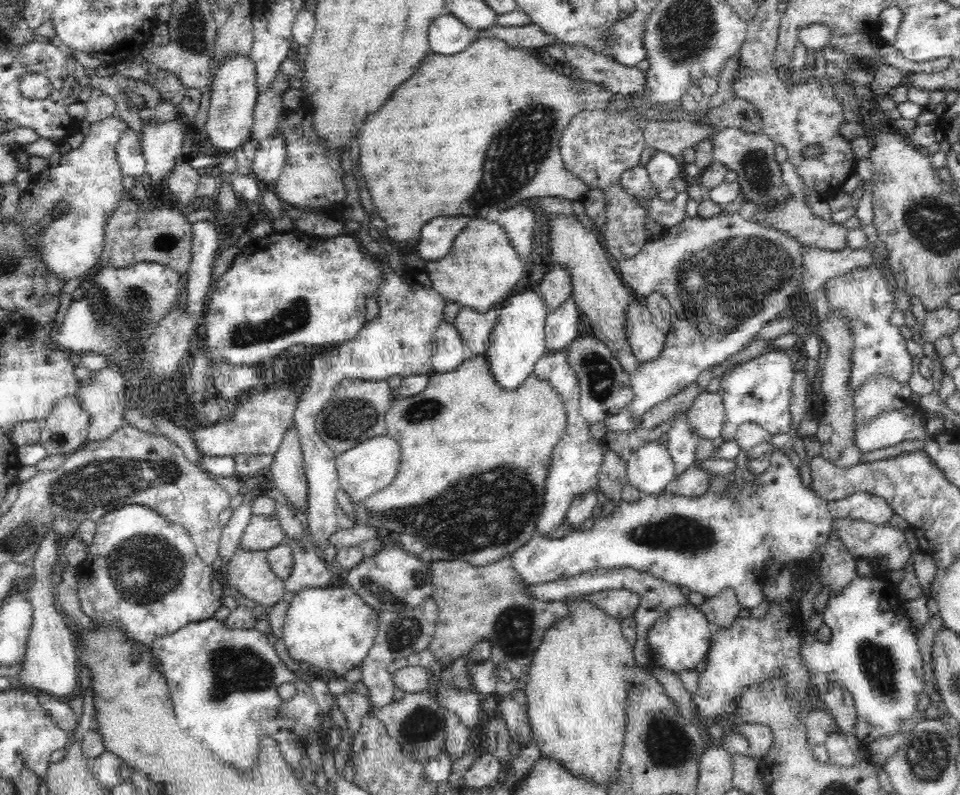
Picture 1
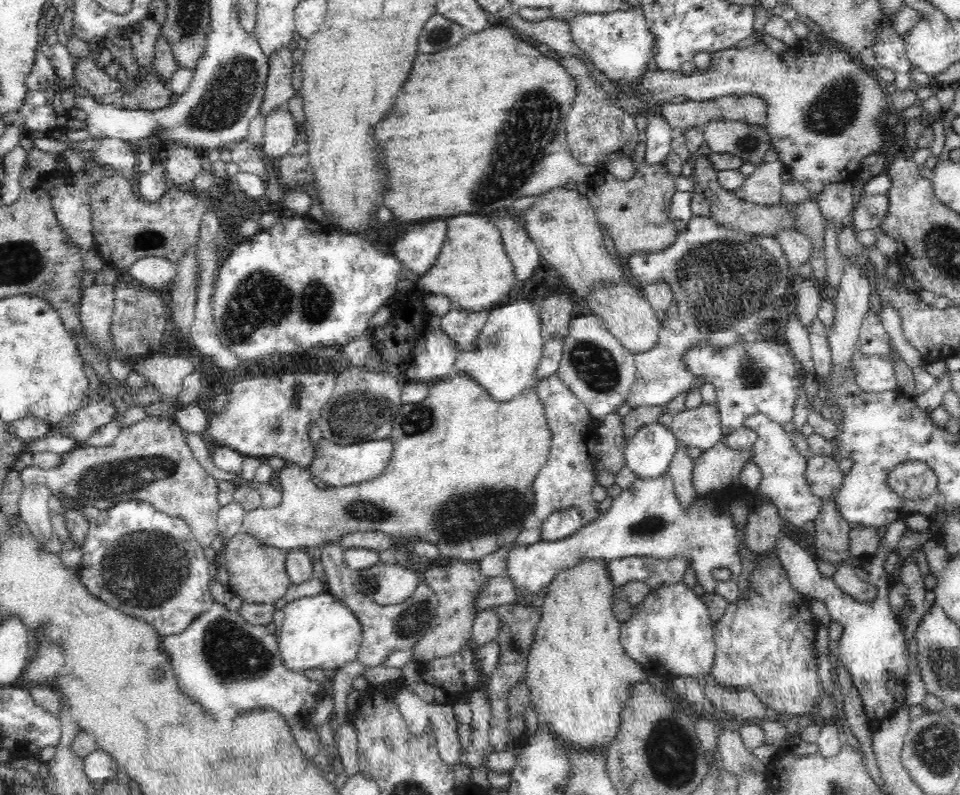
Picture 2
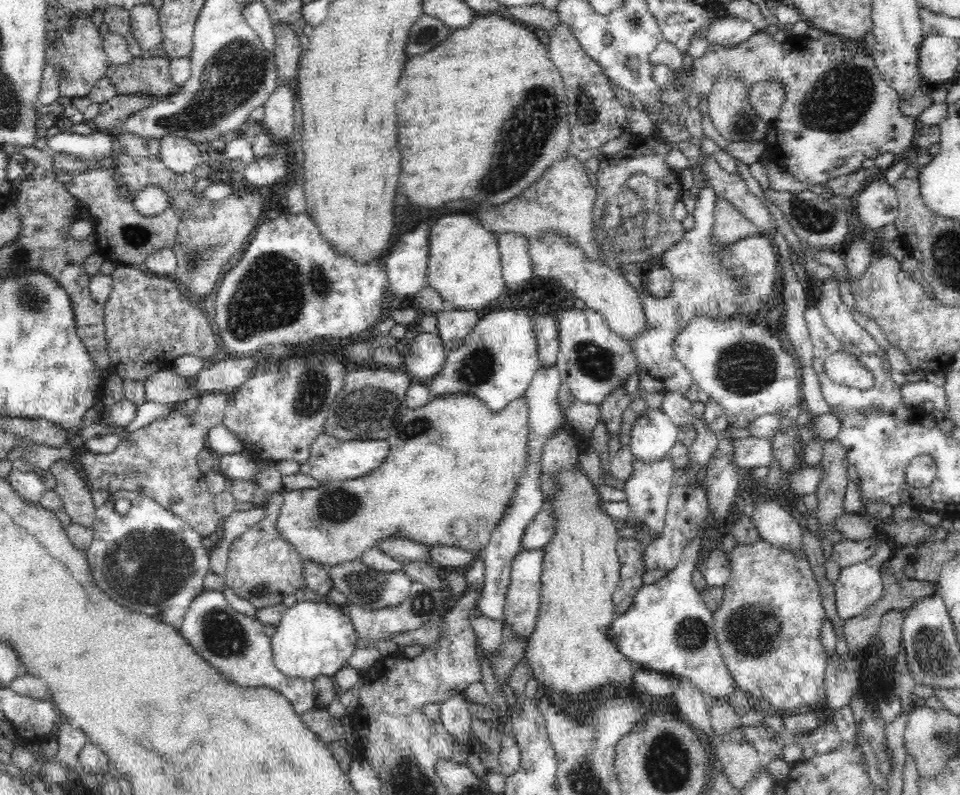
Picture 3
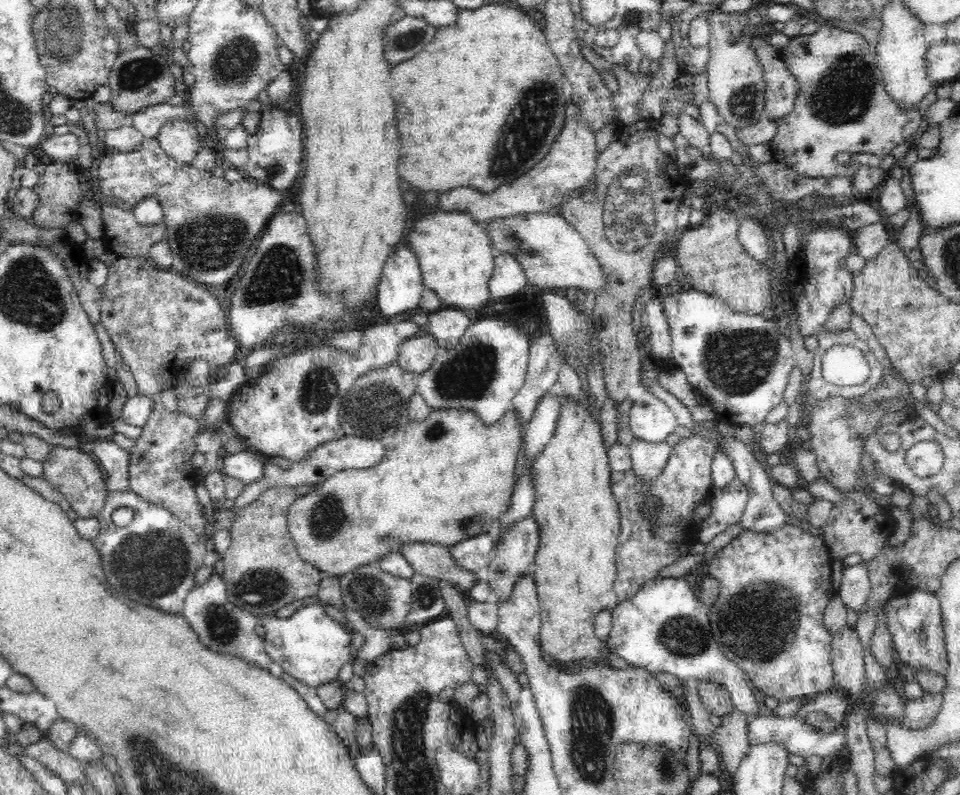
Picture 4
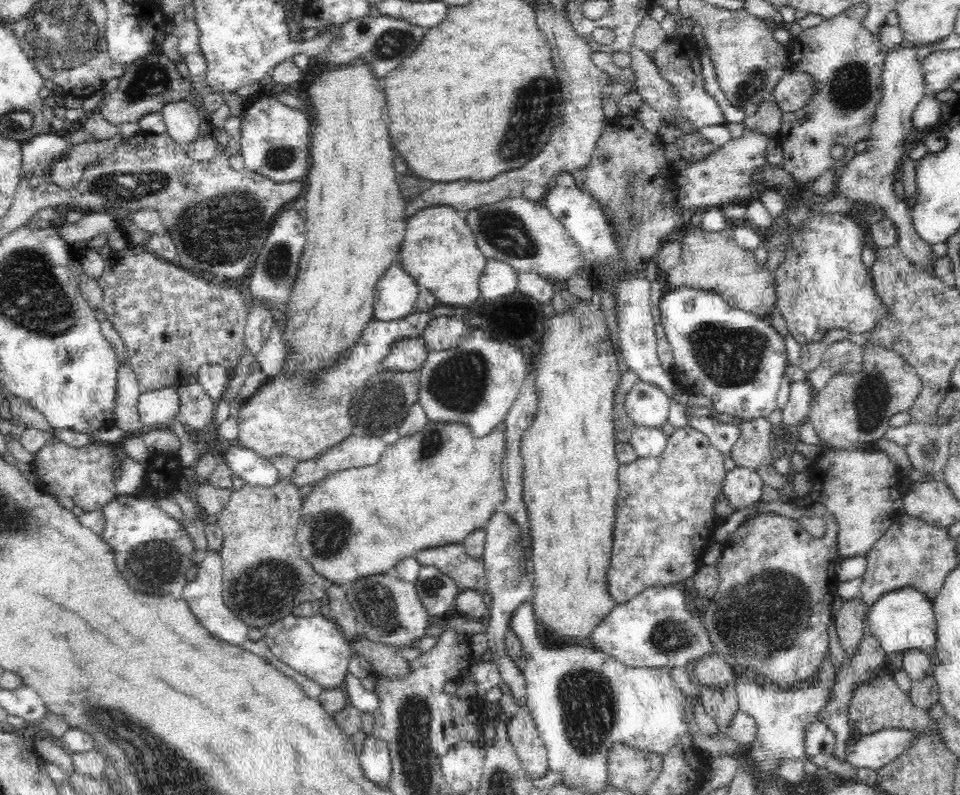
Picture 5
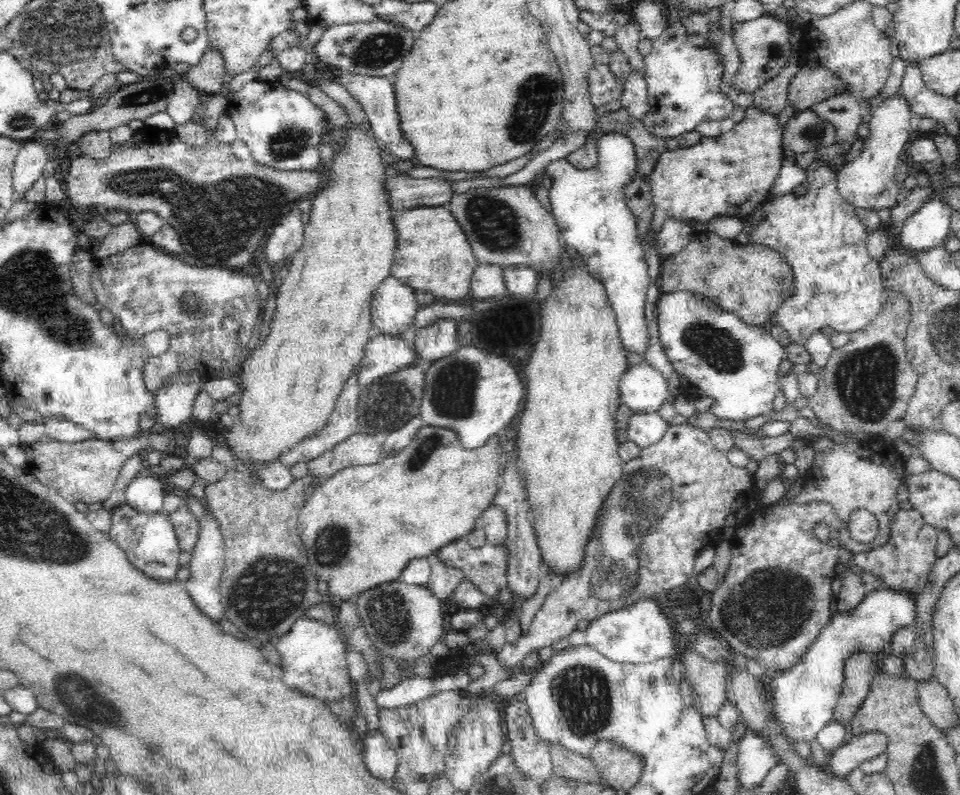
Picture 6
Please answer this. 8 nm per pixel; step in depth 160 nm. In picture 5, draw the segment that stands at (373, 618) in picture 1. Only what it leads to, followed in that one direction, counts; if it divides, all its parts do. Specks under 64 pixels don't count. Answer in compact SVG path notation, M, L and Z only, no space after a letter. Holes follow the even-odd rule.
M290 613L265 628L263 635L262 640L272 654L282 663L292 667L292 670L320 684L323 689L344 687L344 680L349 673L349 663L354 653L351 651L350 642L344 638L328 614L302 618Z

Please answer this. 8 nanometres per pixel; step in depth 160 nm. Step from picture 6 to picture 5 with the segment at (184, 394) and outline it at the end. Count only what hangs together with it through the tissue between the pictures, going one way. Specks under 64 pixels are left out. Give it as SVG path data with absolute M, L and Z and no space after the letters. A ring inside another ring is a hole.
M176 386L141 392L139 399L138 413L144 427L142 432L152 430L160 423L171 424L180 412L180 398Z

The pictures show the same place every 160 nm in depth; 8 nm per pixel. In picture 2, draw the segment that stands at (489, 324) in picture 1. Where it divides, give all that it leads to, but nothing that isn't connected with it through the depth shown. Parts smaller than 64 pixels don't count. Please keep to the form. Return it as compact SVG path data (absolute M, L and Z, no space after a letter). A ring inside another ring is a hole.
M451 308L441 316L441 328L456 343L456 349L470 351L477 345L476 338L488 314L489 310L467 311Z

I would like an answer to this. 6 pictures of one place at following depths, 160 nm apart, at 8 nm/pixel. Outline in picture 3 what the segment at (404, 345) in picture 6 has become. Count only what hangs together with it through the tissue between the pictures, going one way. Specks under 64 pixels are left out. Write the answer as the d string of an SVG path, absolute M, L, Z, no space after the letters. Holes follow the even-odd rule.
M420 331L403 350L405 371L415 382L426 383L444 366L447 351L438 333Z

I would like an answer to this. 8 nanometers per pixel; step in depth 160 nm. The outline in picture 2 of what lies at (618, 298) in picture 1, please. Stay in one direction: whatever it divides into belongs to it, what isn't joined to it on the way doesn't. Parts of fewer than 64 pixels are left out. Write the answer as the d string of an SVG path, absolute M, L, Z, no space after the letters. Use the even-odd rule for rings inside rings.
M557 187L536 198L536 204L522 216L526 222L524 229L536 243L542 260L558 271L564 284L574 290L576 296L585 298L590 286L596 286L598 282L620 282L627 275L624 264L617 262L606 251L597 214L592 204L578 194L578 190Z

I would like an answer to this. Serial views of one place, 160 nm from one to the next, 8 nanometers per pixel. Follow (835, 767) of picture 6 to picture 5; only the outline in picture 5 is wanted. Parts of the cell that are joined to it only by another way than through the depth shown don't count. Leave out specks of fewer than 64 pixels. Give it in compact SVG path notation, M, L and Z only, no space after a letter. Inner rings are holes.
M886 729L862 735L858 742L848 745L846 761L853 767L876 771L902 755L913 738L914 735L906 729Z

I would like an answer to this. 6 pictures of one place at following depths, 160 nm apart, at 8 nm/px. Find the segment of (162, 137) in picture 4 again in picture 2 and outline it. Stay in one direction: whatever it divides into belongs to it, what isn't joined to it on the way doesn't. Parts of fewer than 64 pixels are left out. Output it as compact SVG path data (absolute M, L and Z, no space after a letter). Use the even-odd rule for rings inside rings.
M170 145L166 152L167 181L175 187L188 188L202 170L204 159L198 151L181 145Z

